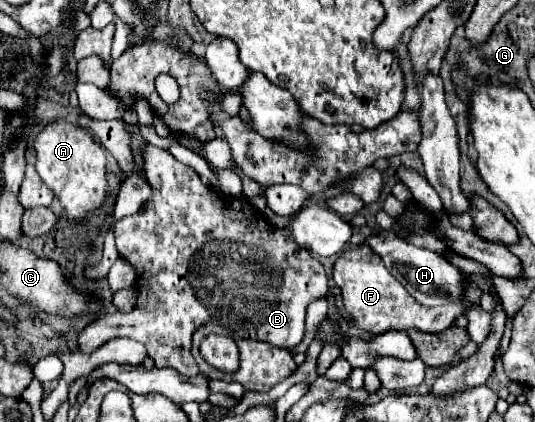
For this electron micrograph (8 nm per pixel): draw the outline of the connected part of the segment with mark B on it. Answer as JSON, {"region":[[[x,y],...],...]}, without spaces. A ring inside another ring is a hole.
{"region":[[[144,145],[142,153],[144,171],[154,189],[154,197],[146,201],[140,213],[112,225],[120,257],[136,269],[138,301],[130,313],[108,313],[88,325],[78,337],[80,351],[92,353],[112,337],[130,337],[146,345],[148,357],[154,359],[156,367],[174,367],[182,375],[194,375],[194,369],[182,369],[182,361],[192,361],[192,335],[204,323],[216,323],[240,337],[252,337],[276,347],[292,349],[298,345],[305,333],[307,306],[328,291],[322,263],[312,257],[310,251],[300,249],[284,229],[268,223],[248,201],[208,189],[198,173],[174,159],[170,151]]]}

